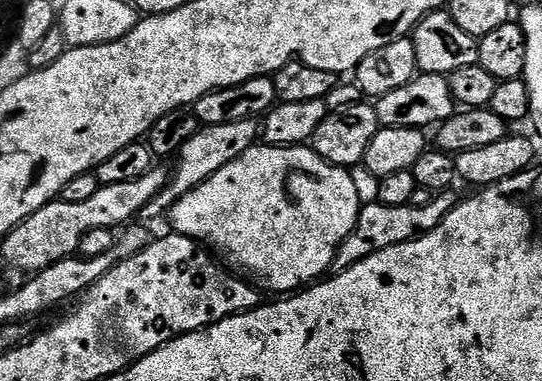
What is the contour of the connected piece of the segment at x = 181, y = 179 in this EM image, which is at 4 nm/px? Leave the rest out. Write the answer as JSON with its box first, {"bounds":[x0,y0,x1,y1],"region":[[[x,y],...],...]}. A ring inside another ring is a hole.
{"bounds":[141,118,259,219],"region":[[[252,118],[240,120],[236,124],[216,124],[199,128],[196,136],[192,136],[192,140],[188,140],[188,144],[184,144],[181,154],[177,155],[178,168],[174,174],[172,172],[172,177],[167,181],[166,187],[142,209],[141,217],[143,219],[158,218],[161,214],[163,217],[184,195],[192,192],[192,188],[204,184],[204,180],[211,178],[216,172],[220,172],[220,168],[224,168],[224,164],[232,164],[232,160],[244,156],[244,152],[251,150],[259,138],[259,123]]]}

